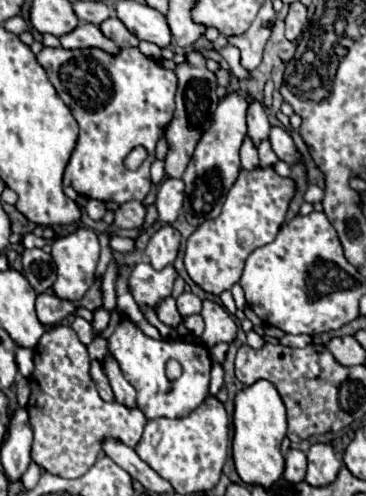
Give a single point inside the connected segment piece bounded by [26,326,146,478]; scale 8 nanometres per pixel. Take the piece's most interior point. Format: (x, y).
(70, 420)

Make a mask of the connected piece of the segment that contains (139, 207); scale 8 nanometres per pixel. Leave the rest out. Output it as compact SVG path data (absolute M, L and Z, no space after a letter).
M130 200L124 202L116 212L114 212L114 224L118 228L140 228L144 222L146 206L140 200Z

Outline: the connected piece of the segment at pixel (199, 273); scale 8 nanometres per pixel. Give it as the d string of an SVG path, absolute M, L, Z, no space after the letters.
M256 168L252 172L240 170L240 176L226 196L222 214L196 228L186 242L184 264L190 278L210 294L230 290L242 276L244 262L254 248L272 242L284 222L288 204L294 196L290 178L280 178L274 168Z

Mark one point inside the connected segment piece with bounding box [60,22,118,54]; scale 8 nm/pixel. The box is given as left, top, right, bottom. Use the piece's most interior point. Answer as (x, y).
(86, 35)

